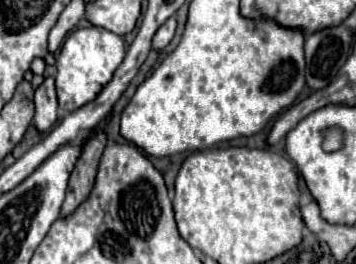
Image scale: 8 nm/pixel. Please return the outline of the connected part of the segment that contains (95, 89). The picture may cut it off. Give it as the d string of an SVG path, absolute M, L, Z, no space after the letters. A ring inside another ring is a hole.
M80 28L68 34L60 48L60 56L56 60L56 94L58 106L74 112L80 106L92 102L102 88L112 80L114 70L122 64L126 54L126 46L122 36L112 34L104 28Z

